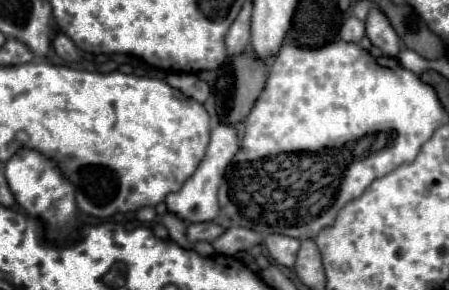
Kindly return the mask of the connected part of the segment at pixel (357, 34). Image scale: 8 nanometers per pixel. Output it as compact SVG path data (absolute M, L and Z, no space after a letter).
M349 17L343 25L341 25L341 31L339 31L339 37L343 41L353 41L353 43L359 43L365 35L365 23L359 21L357 17Z

